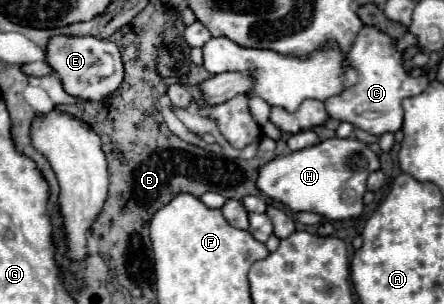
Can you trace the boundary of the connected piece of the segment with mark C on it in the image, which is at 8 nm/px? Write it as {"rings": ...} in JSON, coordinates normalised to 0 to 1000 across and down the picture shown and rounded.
{"rings":[[[820,86],[806,105],[784,171],[784,204],[806,230],[811,263],[793,289],[730,336],[739,375],[847,447],[860,447],[869,434],[896,434],[905,421],[905,329],[955,303],[964,283],[964,257],[923,250],[905,217],[901,171],[892,171],[887,158],[887,132],[842,86]]]}

